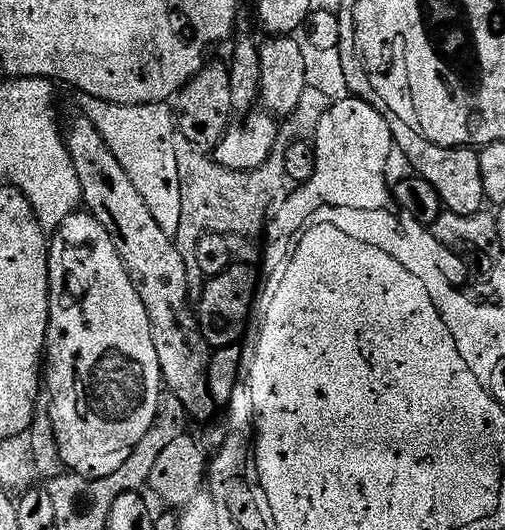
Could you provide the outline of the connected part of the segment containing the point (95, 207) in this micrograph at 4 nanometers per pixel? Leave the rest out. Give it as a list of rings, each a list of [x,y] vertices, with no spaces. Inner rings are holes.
[[[85,118],[74,120],[64,132],[66,148],[70,151],[72,162],[76,166],[76,174],[80,178],[80,190],[82,191],[82,204],[88,209],[90,215],[95,216],[108,230],[120,258],[124,262],[124,270],[128,270],[128,278],[132,286],[136,286],[136,294],[140,294],[140,302],[144,302],[144,310],[148,310],[148,322],[152,330],[152,342],[156,346],[156,358],[160,358],[160,370],[162,371],[162,383],[180,402],[186,407],[187,413],[198,420],[206,420],[216,411],[214,400],[210,396],[210,387],[206,381],[208,366],[210,365],[210,343],[204,338],[204,334],[198,328],[198,318],[189,296],[186,283],[188,274],[185,270],[184,259],[181,258],[175,241],[160,225],[156,218],[152,218],[152,210],[144,206],[144,198],[140,198],[140,190],[132,186],[132,178],[124,174],[124,166],[116,162],[116,154],[104,142],[100,130],[92,126],[92,122]]]

